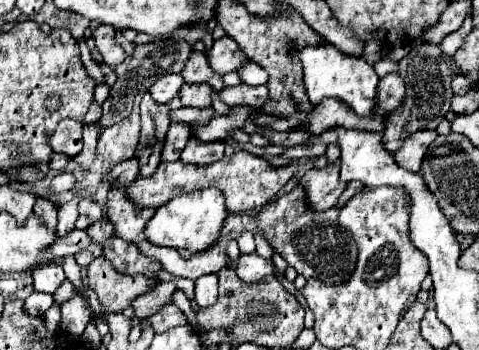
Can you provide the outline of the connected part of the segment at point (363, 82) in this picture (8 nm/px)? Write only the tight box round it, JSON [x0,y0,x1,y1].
[300,43,380,117]

